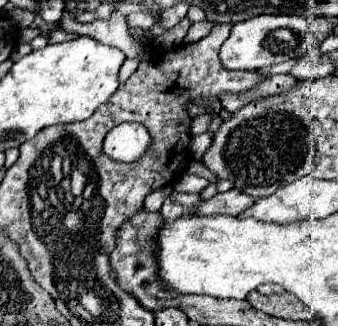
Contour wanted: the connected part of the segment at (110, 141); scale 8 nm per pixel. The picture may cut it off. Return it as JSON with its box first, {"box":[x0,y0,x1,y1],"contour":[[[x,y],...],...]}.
{"box":[104,122,150,162],"contour":[[[124,122],[112,128],[104,140],[104,152],[118,162],[134,162],[150,146],[150,134],[142,124]]]}

